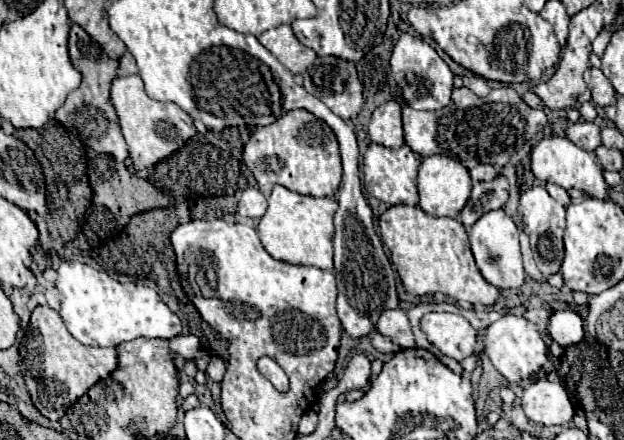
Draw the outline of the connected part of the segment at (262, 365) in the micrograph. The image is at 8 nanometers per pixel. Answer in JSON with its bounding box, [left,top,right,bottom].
[258,357,288,393]

